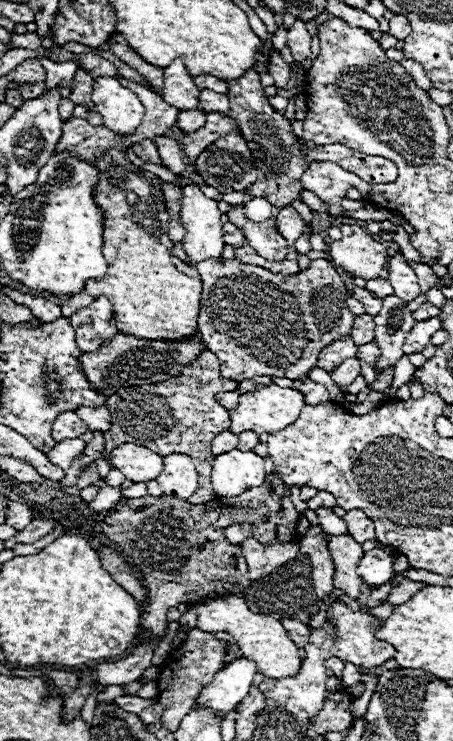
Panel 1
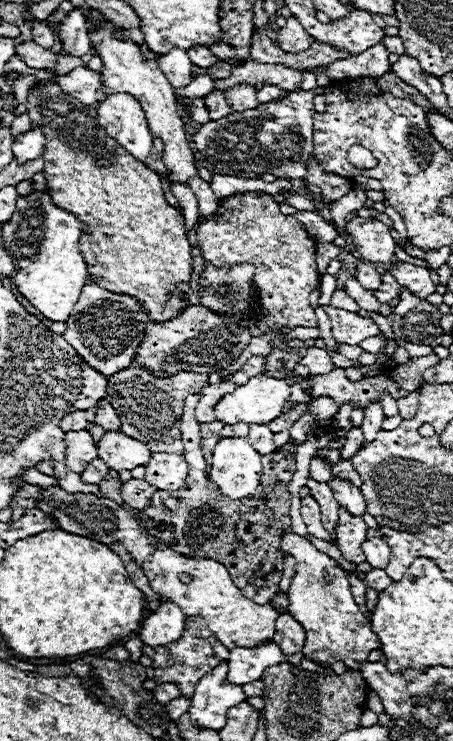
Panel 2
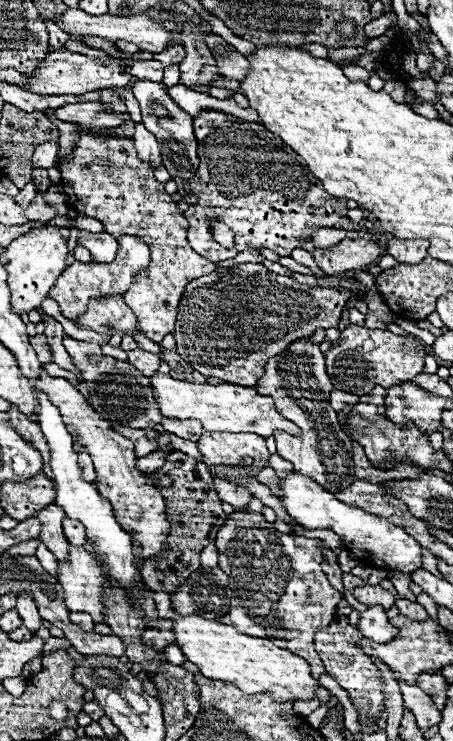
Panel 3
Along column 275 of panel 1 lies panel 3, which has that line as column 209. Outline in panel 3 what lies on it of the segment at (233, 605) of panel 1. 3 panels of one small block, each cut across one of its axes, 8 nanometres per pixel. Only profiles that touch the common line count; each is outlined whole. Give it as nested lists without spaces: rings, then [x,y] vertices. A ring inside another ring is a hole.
[[[154,594],[156,606],[162,620],[172,620],[172,632],[176,636],[176,644],[184,652],[184,656],[194,662],[200,672],[210,680],[222,680],[240,686],[248,694],[272,692],[274,700],[310,700],[314,698],[314,688],[318,682],[312,678],[308,662],[288,650],[282,650],[272,644],[268,638],[254,638],[238,632],[230,624],[222,624],[220,620],[208,620],[202,616],[180,616],[172,604],[168,594]]]

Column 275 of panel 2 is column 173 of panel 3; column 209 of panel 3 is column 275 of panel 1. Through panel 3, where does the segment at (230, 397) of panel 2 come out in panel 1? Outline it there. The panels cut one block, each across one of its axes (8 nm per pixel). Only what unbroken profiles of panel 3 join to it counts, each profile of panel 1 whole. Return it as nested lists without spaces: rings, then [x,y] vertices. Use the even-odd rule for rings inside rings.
[[[270,384],[270,386],[264,386],[260,390],[254,390],[254,392],[246,392],[240,396],[240,404],[238,408],[230,410],[230,420],[232,420],[232,426],[230,430],[240,434],[244,430],[252,430],[256,434],[262,434],[262,432],[278,432],[282,428],[286,428],[288,424],[296,422],[296,418],[300,416],[300,410],[304,408],[304,394],[298,392],[298,390],[292,390],[292,388],[280,388],[276,384]]]

